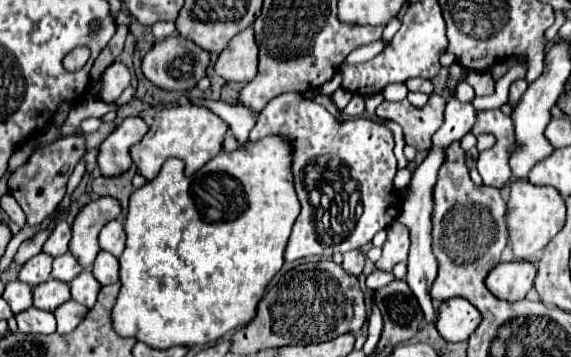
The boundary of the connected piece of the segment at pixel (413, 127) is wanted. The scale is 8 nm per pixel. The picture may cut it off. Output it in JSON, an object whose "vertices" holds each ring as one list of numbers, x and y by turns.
{"vertices":[[430,95,424,107,414,107,408,99,400,103,382,101,376,109,380,119,392,119,404,129,406,145,412,145,416,151,432,151,430,137,444,123,446,99,440,95]]}

